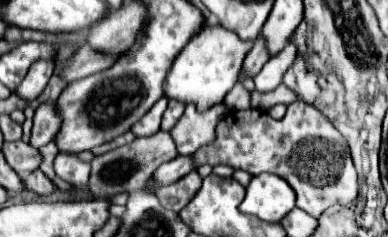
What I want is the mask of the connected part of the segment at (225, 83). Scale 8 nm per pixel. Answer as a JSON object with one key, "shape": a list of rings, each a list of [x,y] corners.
{"shape":[[[220,25],[204,27],[202,33],[198,33],[174,59],[172,69],[168,71],[164,93],[168,99],[180,101],[184,105],[194,103],[198,111],[206,111],[212,105],[218,105],[224,101],[226,93],[234,87],[236,77],[240,73],[242,61],[246,57],[246,51],[252,47],[252,43],[244,45],[236,37],[236,33],[226,31]]]}

